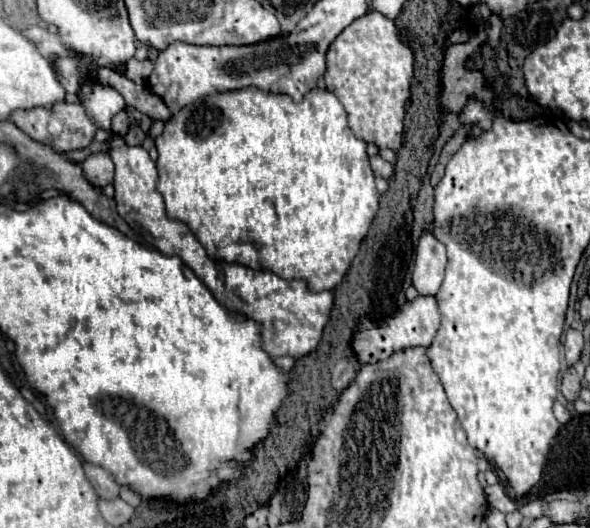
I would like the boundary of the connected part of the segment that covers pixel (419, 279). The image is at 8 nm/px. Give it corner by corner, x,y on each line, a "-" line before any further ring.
425,227
417,245
415,269
413,269
413,285
419,291
419,295
437,293
443,281
445,265
447,265
445,245
435,239
429,227

